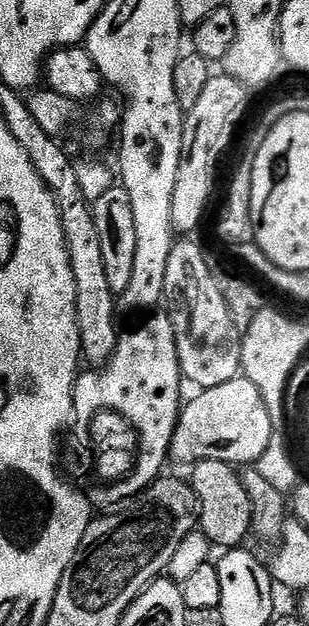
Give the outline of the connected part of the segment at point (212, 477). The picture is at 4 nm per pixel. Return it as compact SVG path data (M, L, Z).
M200 460L197 464L192 465L191 472L193 472L193 477L191 477L191 483L193 485L193 497L197 499L197 511L199 513L199 531L209 539L210 545L216 546L217 544L221 547L221 550L232 550L238 546L244 545L246 542L245 535L248 537L251 532L251 504L247 502L247 492L245 487L241 482L241 475L238 469L231 464L224 464L218 460Z

